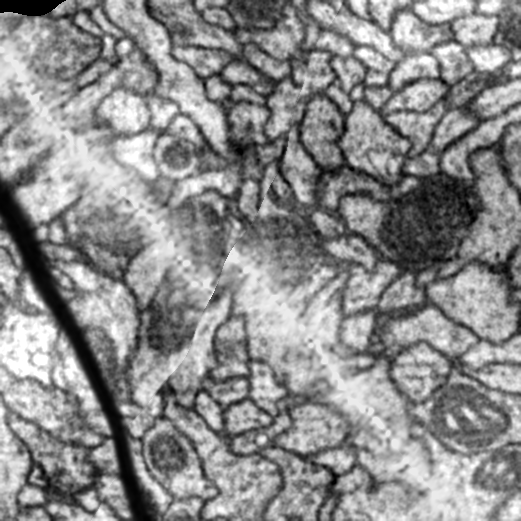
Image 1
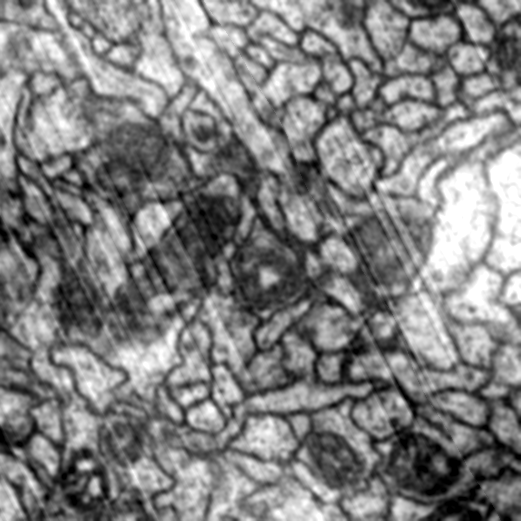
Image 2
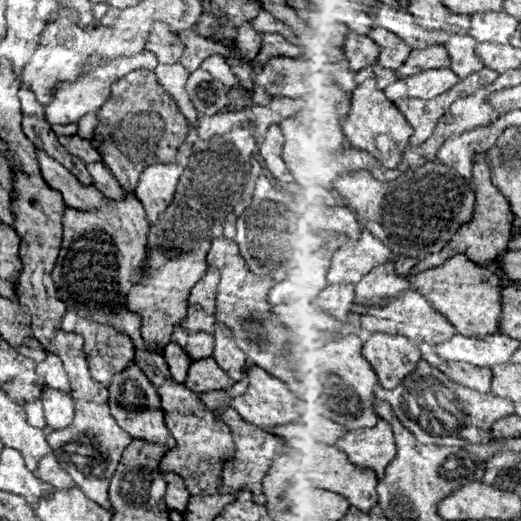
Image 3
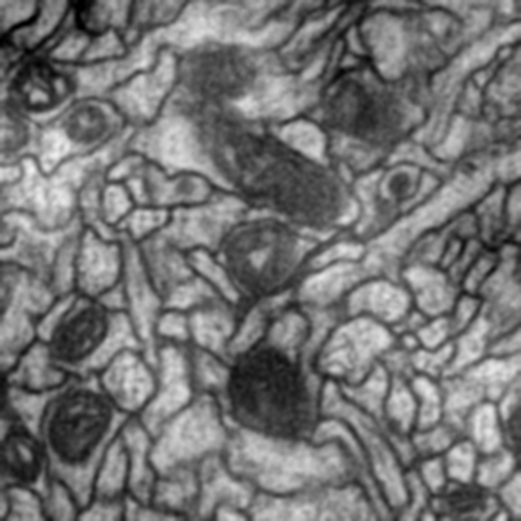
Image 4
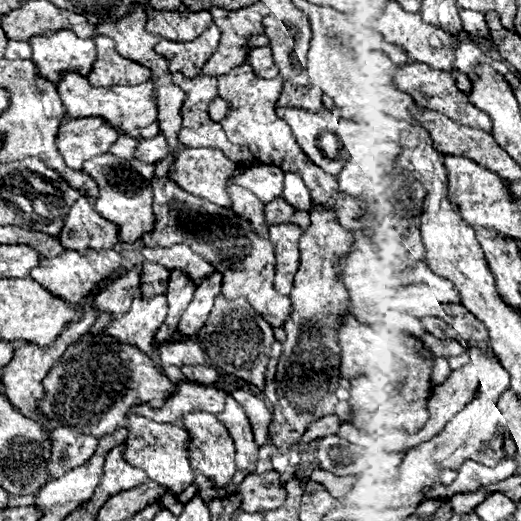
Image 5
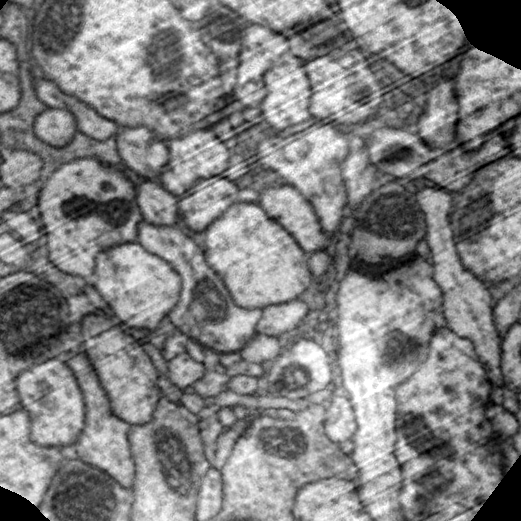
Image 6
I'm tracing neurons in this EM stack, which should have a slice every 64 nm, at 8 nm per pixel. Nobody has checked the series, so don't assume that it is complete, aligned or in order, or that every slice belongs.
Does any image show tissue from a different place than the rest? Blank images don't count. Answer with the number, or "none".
6

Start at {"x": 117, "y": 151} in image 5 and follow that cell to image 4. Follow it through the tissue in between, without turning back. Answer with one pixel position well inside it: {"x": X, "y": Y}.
{"x": 45, "y": 328}

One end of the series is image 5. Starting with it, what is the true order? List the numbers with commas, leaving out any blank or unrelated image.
5, 3, 1, 4, 2

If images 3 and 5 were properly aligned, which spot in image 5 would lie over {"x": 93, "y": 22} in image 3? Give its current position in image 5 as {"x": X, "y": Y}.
{"x": 464, "y": 471}

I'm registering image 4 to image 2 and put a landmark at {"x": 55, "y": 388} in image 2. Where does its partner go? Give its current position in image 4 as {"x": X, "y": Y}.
{"x": 135, "y": 52}

